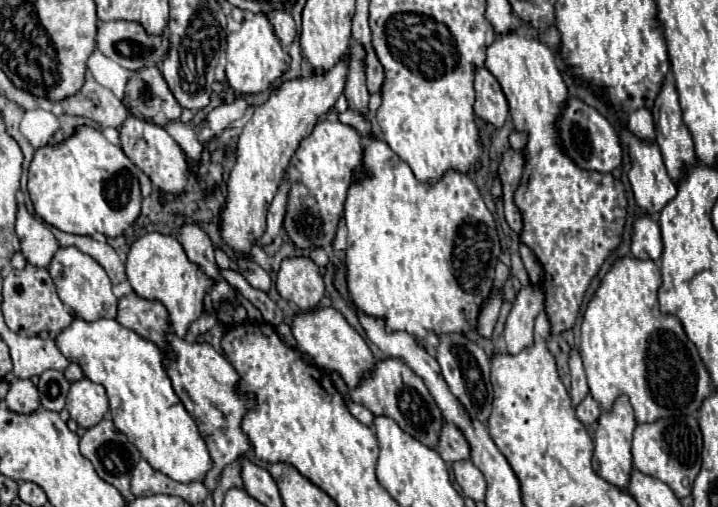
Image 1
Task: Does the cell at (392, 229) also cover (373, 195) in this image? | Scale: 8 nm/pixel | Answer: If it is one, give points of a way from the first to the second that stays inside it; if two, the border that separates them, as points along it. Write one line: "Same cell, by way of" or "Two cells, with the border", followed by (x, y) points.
Same cell, by way of (381, 210)

